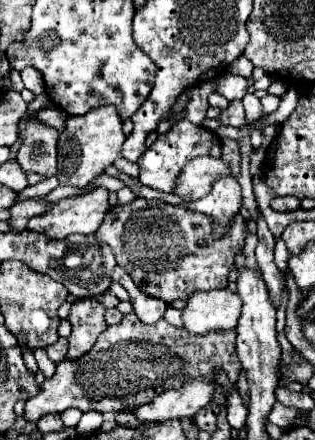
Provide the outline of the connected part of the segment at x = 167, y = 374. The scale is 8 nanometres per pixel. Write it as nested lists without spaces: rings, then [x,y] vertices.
[[[131,312],[123,316],[117,326],[107,326],[107,330],[99,334],[91,352],[77,360],[61,360],[55,376],[45,380],[41,392],[25,402],[23,418],[37,422],[49,412],[67,410],[53,406],[79,406],[81,412],[87,412],[93,410],[97,400],[105,400],[105,396],[113,396],[113,400],[117,400],[117,412],[131,410],[159,396],[161,388],[181,388],[187,380],[201,376],[213,378],[215,366],[221,366],[231,382],[237,382],[241,364],[237,364],[233,328],[229,332],[209,332],[205,336],[197,336],[185,328],[171,326],[165,320],[147,326]]]

